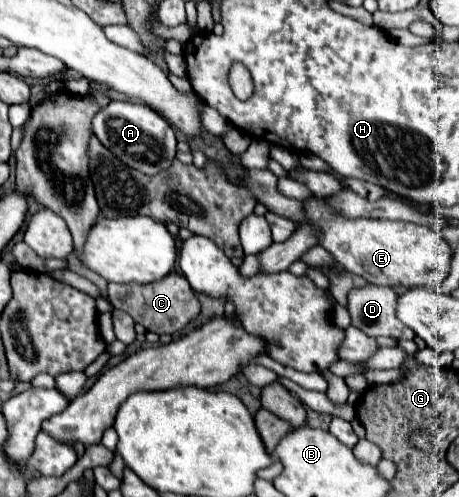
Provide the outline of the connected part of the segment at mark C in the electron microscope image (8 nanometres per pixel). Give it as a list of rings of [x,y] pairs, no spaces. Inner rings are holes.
[[[171,273],[161,281],[147,283],[147,285],[121,285],[121,283],[109,283],[109,301],[115,309],[123,309],[133,317],[135,323],[141,323],[147,331],[153,331],[157,335],[163,333],[177,333],[183,331],[193,319],[197,319],[201,311],[201,303],[187,283],[185,277]]]

